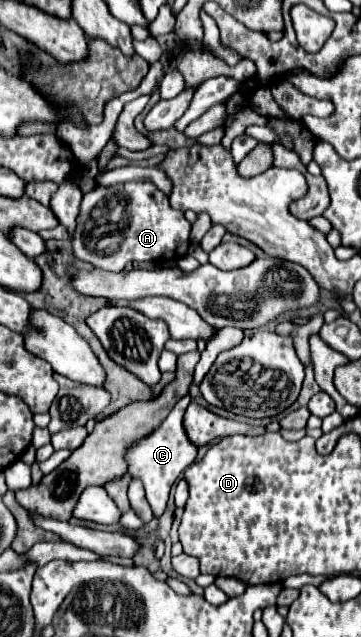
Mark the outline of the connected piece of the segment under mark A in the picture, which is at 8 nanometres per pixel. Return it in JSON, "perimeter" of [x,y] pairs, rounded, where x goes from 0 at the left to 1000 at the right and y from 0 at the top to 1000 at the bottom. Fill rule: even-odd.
{"perimeter":[[[335,287],[313,294],[263,294],[230,309],[202,397],[213,407],[291,425],[341,425],[368,410],[485,407],[518,397],[529,350],[501,331],[468,325],[463,306],[424,287]]]}

